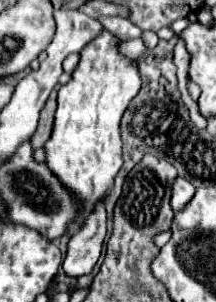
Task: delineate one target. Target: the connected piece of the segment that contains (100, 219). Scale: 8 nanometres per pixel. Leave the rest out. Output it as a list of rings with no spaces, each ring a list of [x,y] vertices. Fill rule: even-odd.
[[[100,202],[90,216],[86,216],[82,228],[70,238],[68,254],[62,264],[66,276],[78,278],[90,274],[94,264],[100,258],[102,242],[106,236],[106,210],[104,202]]]

